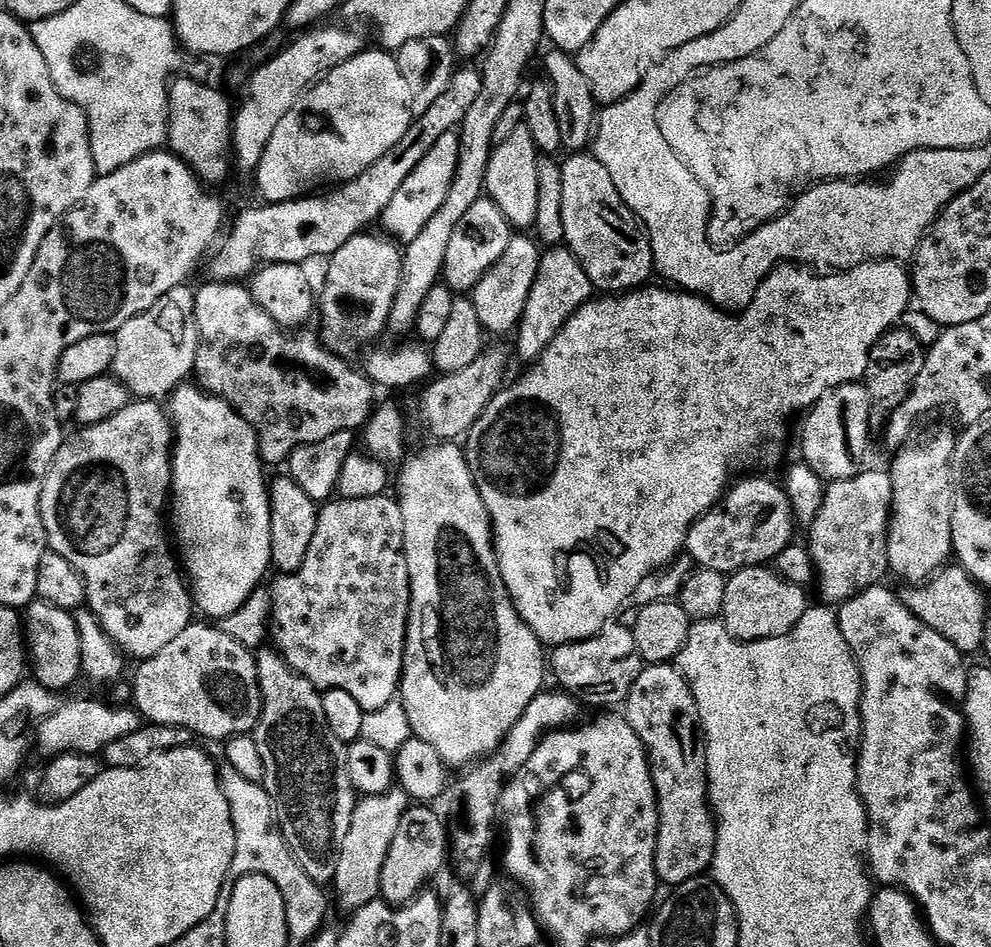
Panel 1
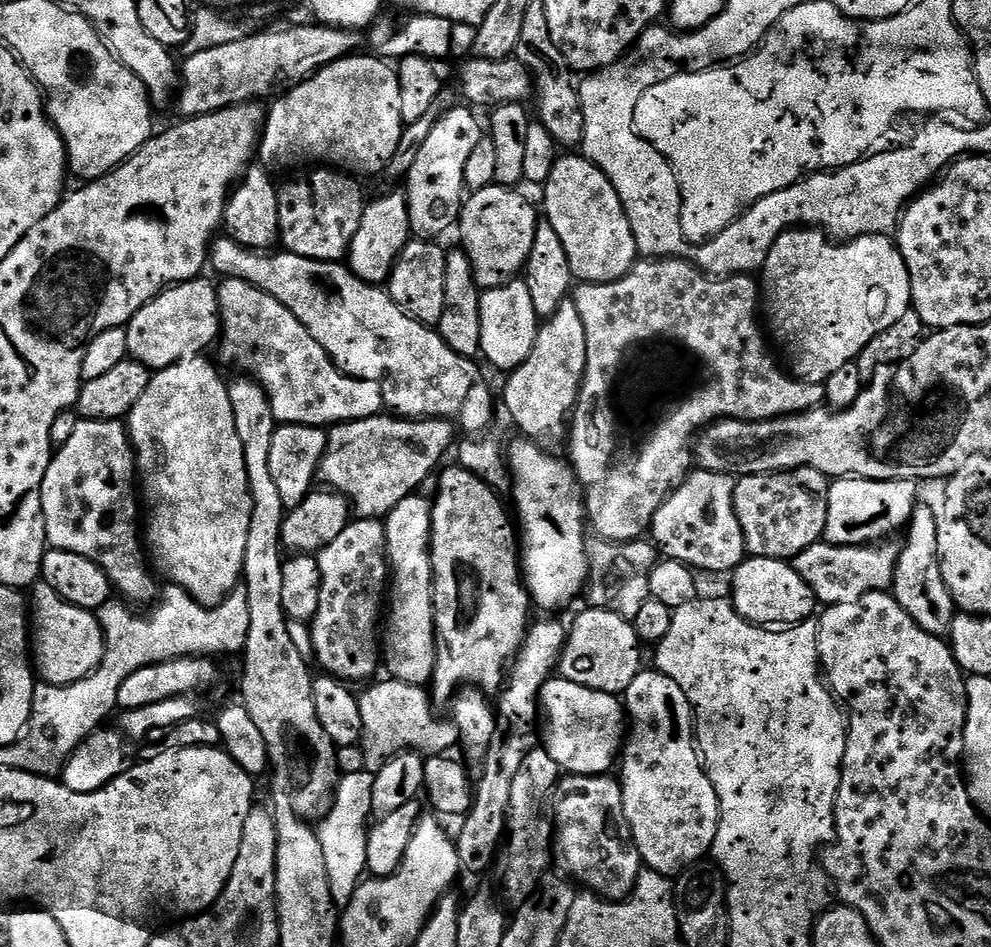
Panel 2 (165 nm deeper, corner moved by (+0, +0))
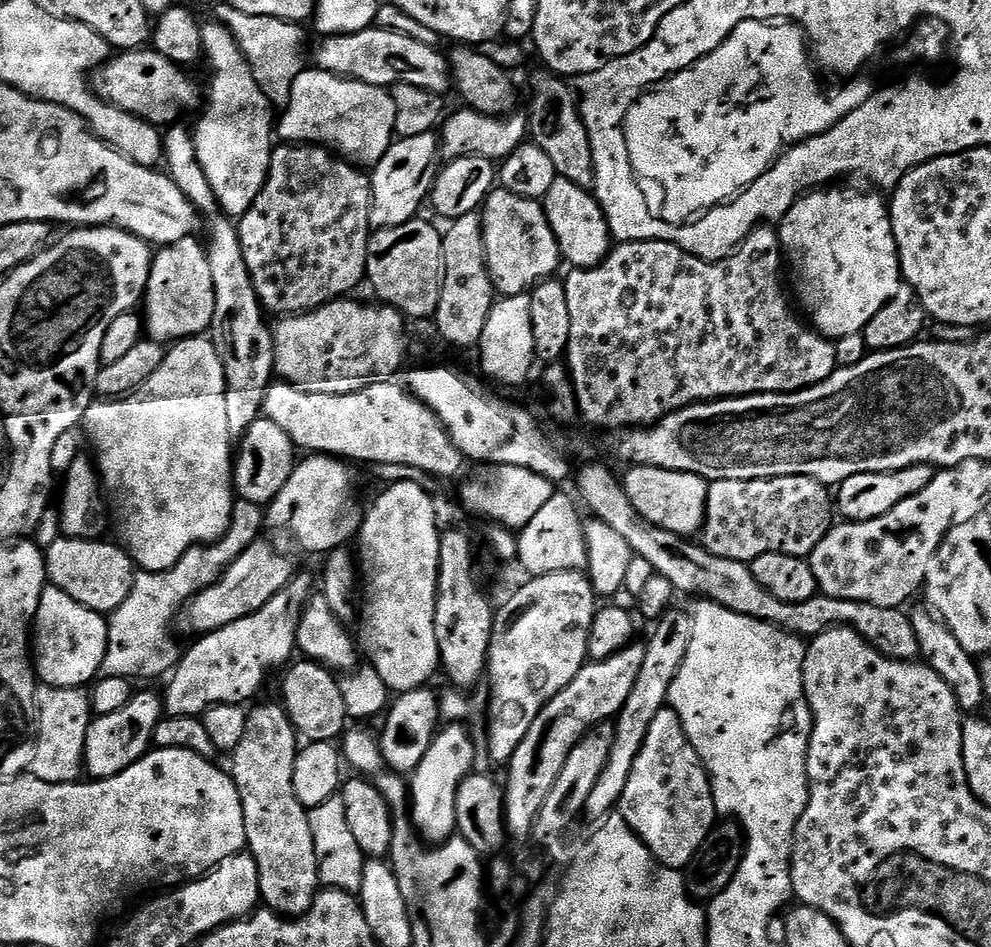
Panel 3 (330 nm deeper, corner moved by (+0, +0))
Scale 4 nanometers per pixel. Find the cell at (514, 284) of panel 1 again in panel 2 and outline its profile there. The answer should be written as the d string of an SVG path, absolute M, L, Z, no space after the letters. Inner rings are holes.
M517 278L501 287L485 289L480 296L479 309L482 317L480 348L483 357L502 372L512 371L529 356L540 325L529 287L522 278Z

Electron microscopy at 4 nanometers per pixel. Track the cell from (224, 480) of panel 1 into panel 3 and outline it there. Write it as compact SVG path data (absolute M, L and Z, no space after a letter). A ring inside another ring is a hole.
M207 335L189 336L187 340L177 340L165 351L162 366L150 374L147 382L137 392L123 398L100 398L86 410L82 421L87 443L96 451L94 463L99 471L103 487L112 491L114 509L115 539L119 541L125 552L132 557L132 563L137 569L145 572L165 572L173 568L184 554L198 544L214 544L227 535L232 525L234 509L234 433L230 422L226 422L226 378L224 363L218 358L218 350L212 345Z

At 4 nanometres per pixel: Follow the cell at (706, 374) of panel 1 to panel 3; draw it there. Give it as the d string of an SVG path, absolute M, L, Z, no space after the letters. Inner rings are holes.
M840 186L812 190L801 196L778 224L783 255L796 271L796 292L805 310L812 315L811 323L816 331L833 342L863 333L870 318L874 318L874 314L878 314L878 310L882 310L882 306L886 306L886 302L890 302L890 298L894 298L902 287L900 255L885 197L883 200L880 196L859 192L856 188L836 187Z

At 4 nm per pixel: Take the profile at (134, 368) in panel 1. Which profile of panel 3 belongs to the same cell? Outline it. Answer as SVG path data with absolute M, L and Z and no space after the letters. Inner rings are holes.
M189 238L161 247L155 253L148 279L148 290L142 301L143 319L146 321L146 332L153 340L165 346L177 340L187 340L189 336L207 333L212 327L216 298L214 296L214 278L210 274L210 262L203 243L199 239Z

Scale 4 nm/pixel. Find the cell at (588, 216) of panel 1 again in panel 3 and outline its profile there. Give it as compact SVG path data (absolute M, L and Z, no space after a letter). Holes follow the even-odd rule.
M558 178L542 201L544 213L548 216L556 237L561 244L563 257L576 270L596 268L608 257L614 247L614 237L608 228L600 203L587 187Z

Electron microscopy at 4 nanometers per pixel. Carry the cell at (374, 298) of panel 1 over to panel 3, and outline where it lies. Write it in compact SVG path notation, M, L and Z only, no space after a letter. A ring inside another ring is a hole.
M435 131L397 139L371 169L372 227L393 228L417 219L420 207L429 199L433 181L438 175L436 159L442 156L442 140Z

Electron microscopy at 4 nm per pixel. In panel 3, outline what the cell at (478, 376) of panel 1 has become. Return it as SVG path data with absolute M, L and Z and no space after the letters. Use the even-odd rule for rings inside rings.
M308 454L297 463L286 486L273 498L266 508L266 524L272 528L288 528L288 532L300 543L304 552L327 554L343 549L348 539L359 533L362 523L362 508L356 505L356 476L352 473L353 465L335 456Z

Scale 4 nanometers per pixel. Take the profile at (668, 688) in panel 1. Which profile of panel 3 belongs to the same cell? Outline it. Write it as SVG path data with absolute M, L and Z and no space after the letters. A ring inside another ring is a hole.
M665 706L654 718L654 722L650 722L650 730L646 733L646 742L642 742L642 750L638 750L638 758L634 758L634 770L630 770L630 778L626 782L626 790L620 799L618 812L619 815L624 817L625 822L630 826L630 830L634 830L634 834L638 839L652 851L653 858L668 868L675 868L677 870L687 869L688 865L691 864L692 860L698 854L702 842L706 842L706 838L712 833L713 828L716 827L718 813L714 806L714 794L712 793L712 781L709 769L705 768L701 753L697 752L694 745L692 745L692 741L686 734L686 730L682 726L682 722L674 709Z

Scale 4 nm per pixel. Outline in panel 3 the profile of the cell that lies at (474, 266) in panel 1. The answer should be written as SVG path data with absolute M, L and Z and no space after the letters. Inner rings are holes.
M494 190L488 195L482 205L482 219L484 222L484 241L488 251L488 269L492 274L493 283L501 297L531 293L537 284L555 277L562 264L561 244L556 237L555 230L544 213L544 205L538 200L527 200L513 192Z

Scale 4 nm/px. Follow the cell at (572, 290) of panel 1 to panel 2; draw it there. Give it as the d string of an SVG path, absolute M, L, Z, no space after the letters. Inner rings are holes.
M569 298L539 325L533 349L517 368L509 371L502 401L510 410L519 433L545 449L565 443L570 417L580 398L580 383L586 370L586 329L578 314L575 299Z

